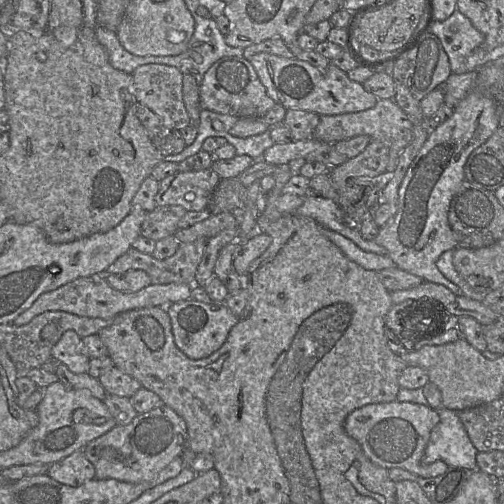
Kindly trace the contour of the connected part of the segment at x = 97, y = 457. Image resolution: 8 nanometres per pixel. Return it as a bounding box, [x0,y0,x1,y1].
[82,404,187,483]

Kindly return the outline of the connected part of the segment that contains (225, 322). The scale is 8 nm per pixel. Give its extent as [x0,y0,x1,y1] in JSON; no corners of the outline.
[166,299,239,360]

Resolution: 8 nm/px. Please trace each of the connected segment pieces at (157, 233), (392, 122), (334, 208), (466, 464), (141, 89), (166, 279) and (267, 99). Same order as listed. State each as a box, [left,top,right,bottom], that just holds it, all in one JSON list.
[[140,206,187,241],[312,99,413,173],[294,195,387,255],[421,407,477,471],[133,65,192,130],[107,238,208,286],[199,57,277,118]]

